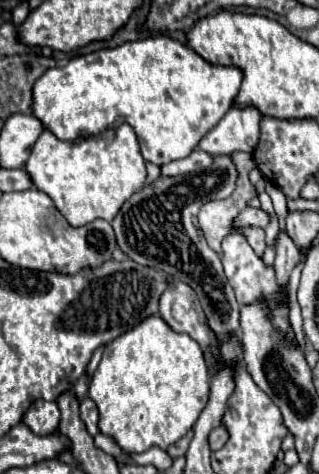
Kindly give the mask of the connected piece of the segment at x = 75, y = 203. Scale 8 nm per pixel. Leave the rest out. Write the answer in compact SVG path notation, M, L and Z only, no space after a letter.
M129 124L75 142L61 142L49 130L43 130L31 150L25 170L35 188L53 200L73 228L85 226L97 218L111 222L123 202L141 190L147 176L137 136Z

